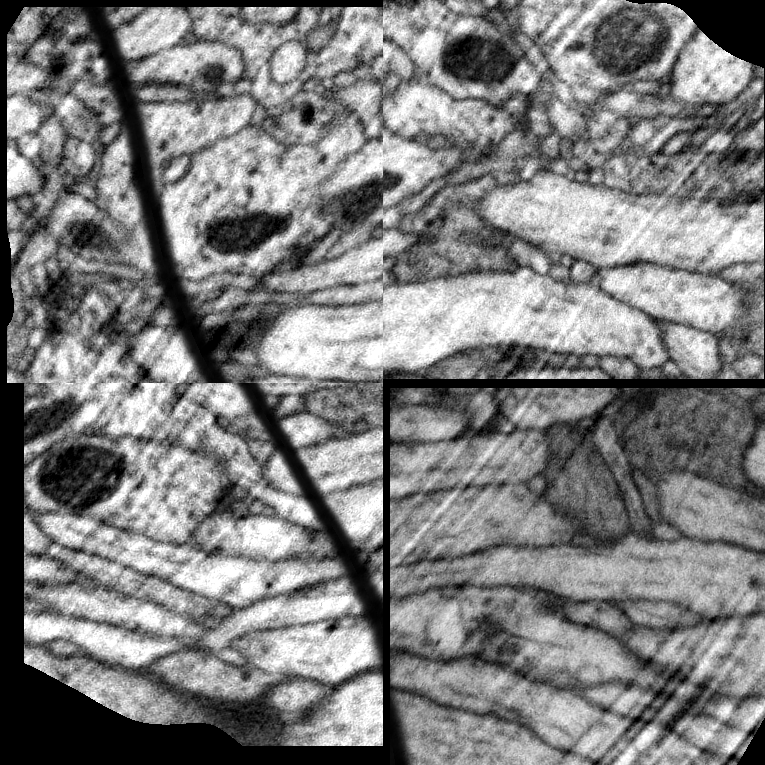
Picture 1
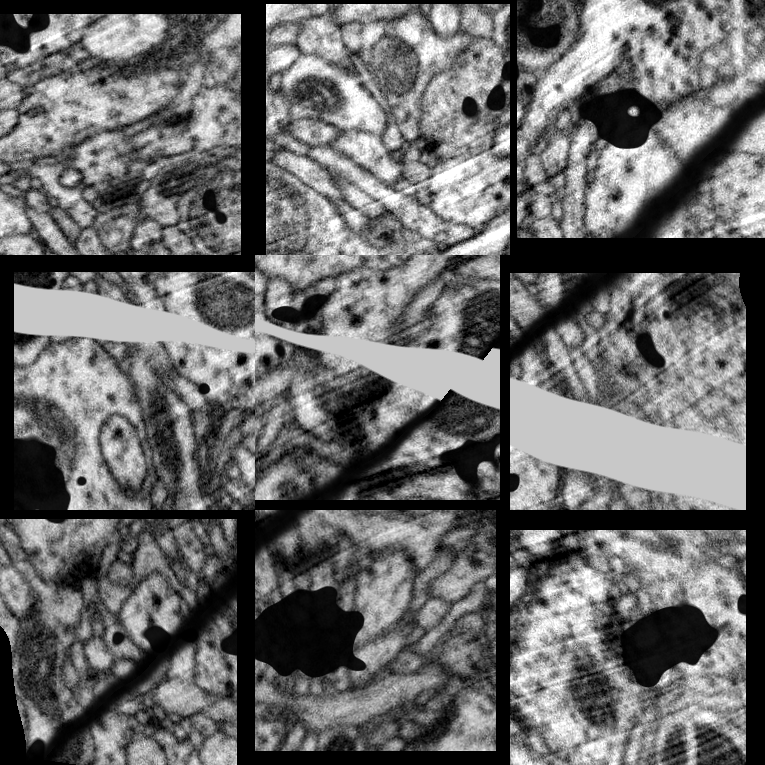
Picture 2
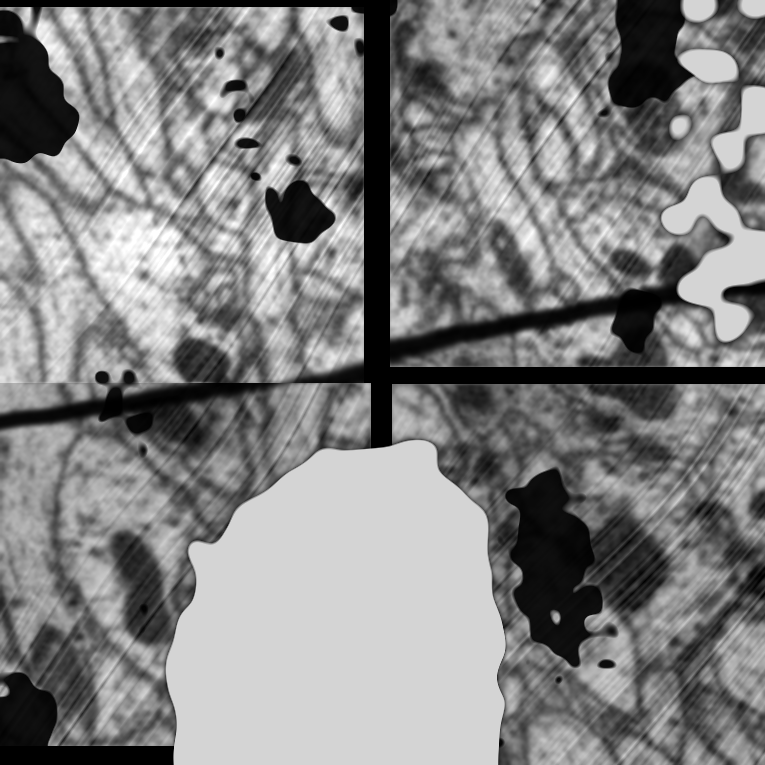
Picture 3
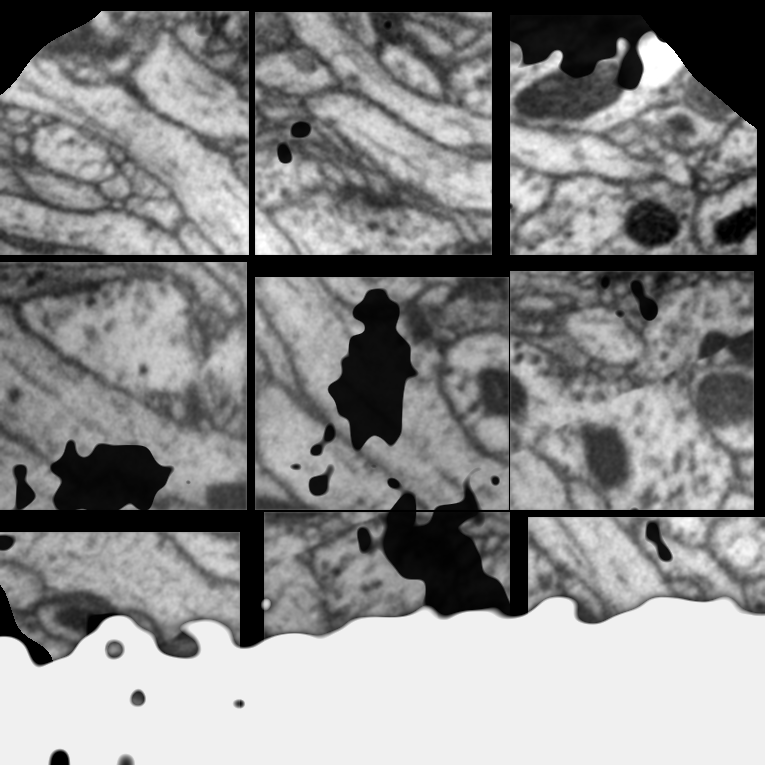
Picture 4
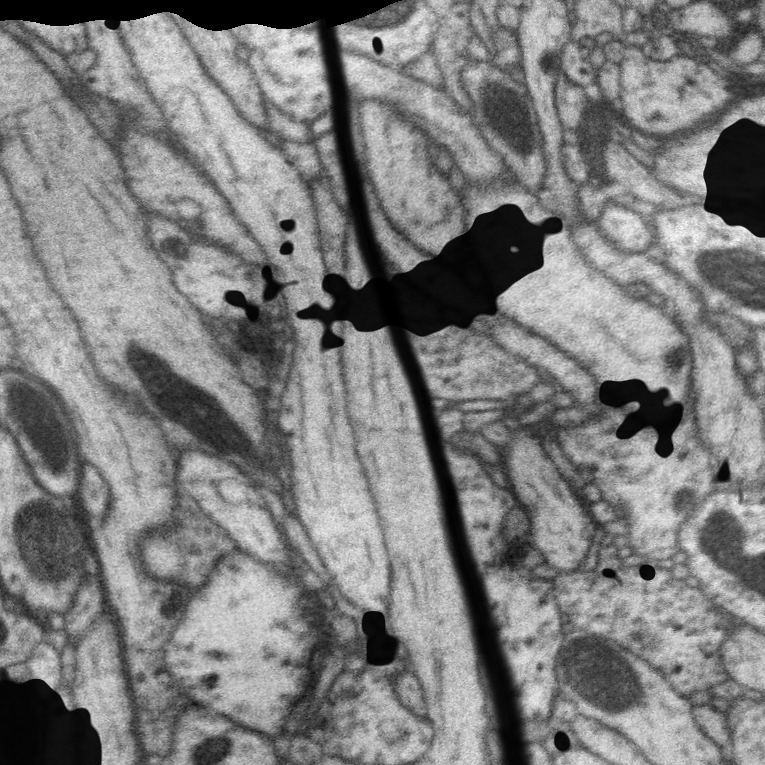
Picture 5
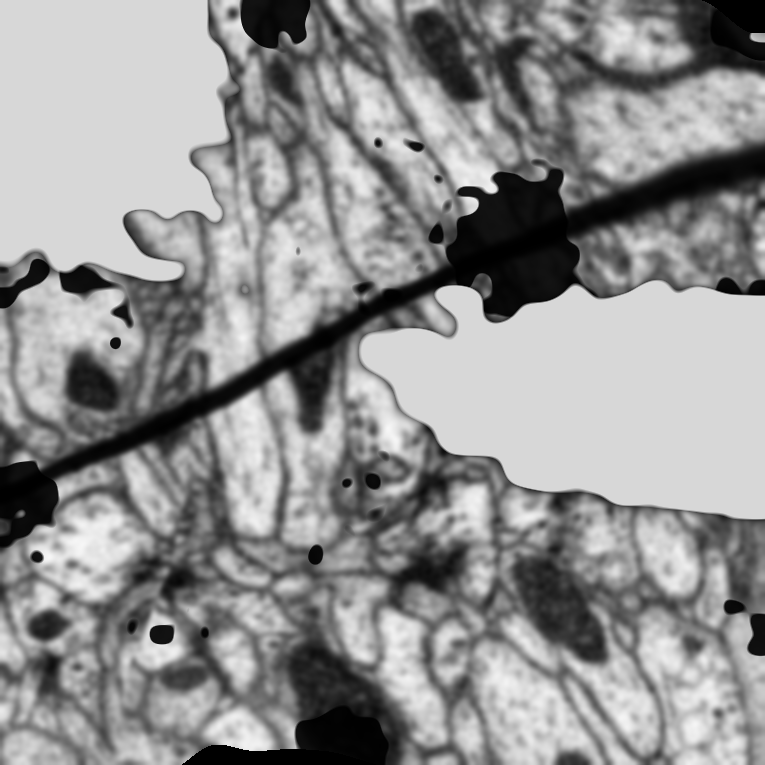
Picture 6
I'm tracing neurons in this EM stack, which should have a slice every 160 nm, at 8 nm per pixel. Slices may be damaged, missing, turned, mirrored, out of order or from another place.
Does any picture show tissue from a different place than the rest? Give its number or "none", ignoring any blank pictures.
2

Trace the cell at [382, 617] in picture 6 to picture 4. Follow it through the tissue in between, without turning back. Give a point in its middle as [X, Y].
[747, 548]

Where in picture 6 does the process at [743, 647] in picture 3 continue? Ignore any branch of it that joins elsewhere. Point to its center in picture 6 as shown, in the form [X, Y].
[672, 559]

